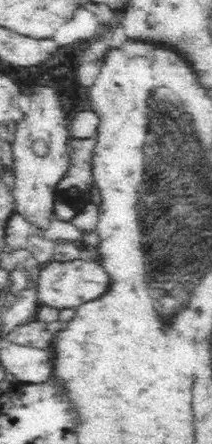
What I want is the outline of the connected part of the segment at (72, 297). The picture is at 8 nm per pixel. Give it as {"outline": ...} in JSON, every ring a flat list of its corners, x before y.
{"outline":[[49,261,42,266,42,270,37,277,37,291,39,302,42,306,49,306,58,309,64,316,71,317,71,309,93,301,105,293,105,283,109,283,109,277,105,275,103,267,97,263,89,261]]}

